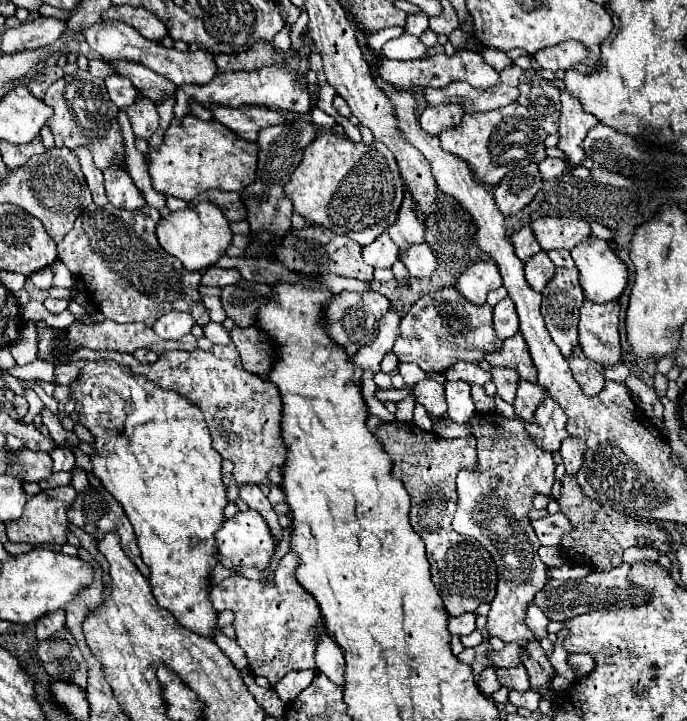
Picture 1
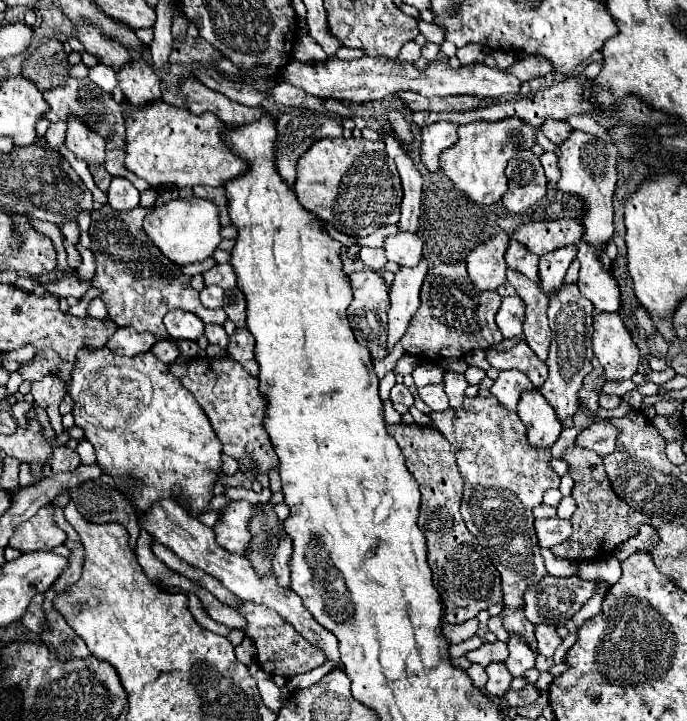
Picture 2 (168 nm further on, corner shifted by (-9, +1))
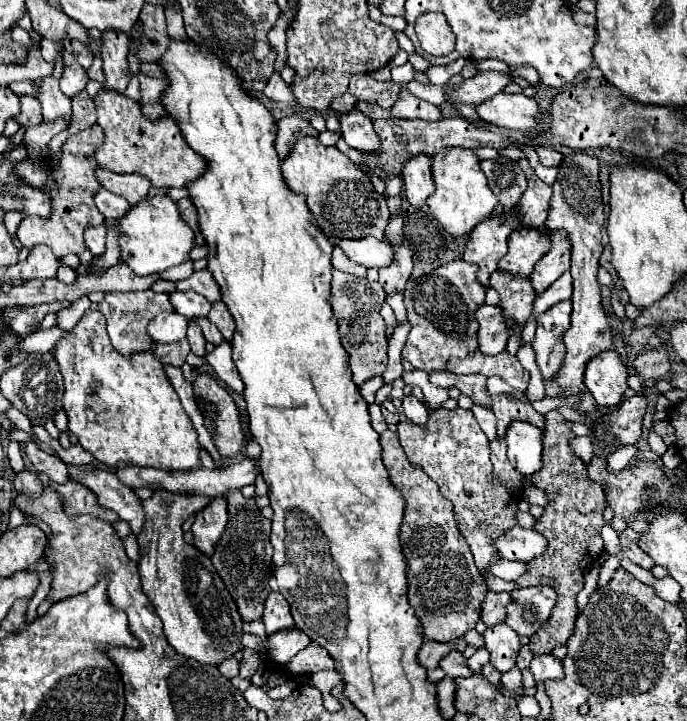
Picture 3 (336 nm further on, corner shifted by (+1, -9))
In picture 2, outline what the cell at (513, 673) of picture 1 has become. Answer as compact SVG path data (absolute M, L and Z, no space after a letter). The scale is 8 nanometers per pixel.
M512 635L508 639L508 649L510 649L510 655L506 659L506 667L514 677L524 677L528 669L534 669L536 653L520 637Z

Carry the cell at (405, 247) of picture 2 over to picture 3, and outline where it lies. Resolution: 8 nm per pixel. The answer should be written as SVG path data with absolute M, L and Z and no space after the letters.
M374 237L364 239L334 239L334 245L348 255L348 259L364 265L364 267L386 267L392 261L392 247L386 241L378 241Z

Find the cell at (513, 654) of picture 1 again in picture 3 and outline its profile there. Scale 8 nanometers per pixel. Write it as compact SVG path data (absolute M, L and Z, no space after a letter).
M450 651L444 659L440 659L440 669L446 673L446 677L470 677L472 675L460 651Z

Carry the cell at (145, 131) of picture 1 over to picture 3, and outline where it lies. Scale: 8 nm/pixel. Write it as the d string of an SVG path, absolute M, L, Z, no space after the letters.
M102 31L102 61L104 61L104 75L106 87L118 93L124 93L130 81L128 73L128 49L130 37L122 31Z

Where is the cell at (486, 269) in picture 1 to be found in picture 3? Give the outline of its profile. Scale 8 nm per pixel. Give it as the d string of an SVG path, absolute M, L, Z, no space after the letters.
M490 215L488 219L484 219L484 223L478 223L478 225L472 229L470 241L466 243L466 251L464 251L464 261L476 263L476 265L480 267L480 269L478 269L478 281L480 281L484 287L488 287L488 279L490 279L490 275L496 271L500 257L504 257L506 241L508 241L508 235L510 235L510 233L512 233L512 225L506 221L504 215Z

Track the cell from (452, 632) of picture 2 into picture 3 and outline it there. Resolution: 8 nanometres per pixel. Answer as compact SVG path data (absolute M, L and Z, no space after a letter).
M424 641L418 651L418 663L426 669L436 669L440 659L452 651L452 643L438 643L438 641Z

